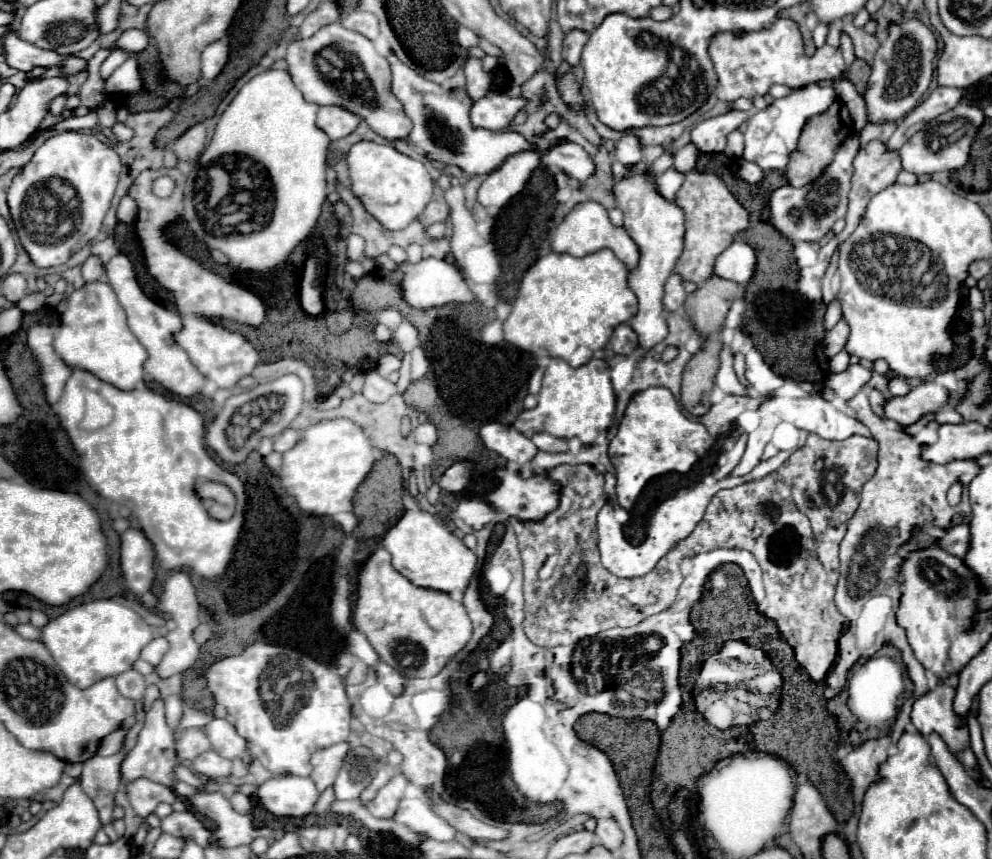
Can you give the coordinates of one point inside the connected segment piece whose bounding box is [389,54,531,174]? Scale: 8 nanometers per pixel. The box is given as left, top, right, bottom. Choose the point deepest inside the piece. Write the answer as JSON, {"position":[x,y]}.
{"position":[441,128]}

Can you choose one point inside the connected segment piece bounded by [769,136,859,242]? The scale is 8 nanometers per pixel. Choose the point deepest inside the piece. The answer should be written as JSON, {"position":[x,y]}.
{"position":[807,213]}

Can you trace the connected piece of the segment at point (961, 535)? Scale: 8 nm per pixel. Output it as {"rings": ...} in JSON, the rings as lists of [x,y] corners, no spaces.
{"rings":[[[955,524],[955,526],[947,528],[945,534],[939,540],[935,540],[935,544],[957,558],[963,558],[963,552],[967,552],[969,536],[971,536],[971,532],[969,532],[967,524]]]}

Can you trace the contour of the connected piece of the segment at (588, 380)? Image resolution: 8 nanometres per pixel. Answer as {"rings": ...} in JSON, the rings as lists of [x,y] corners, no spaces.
{"rings":[[[551,360],[543,376],[543,388],[539,392],[539,404],[533,410],[523,410],[513,426],[531,436],[541,430],[557,438],[579,438],[583,446],[589,446],[605,432],[615,416],[615,394],[609,378],[609,364],[605,360],[589,360],[579,368],[571,368],[565,360]]]}

